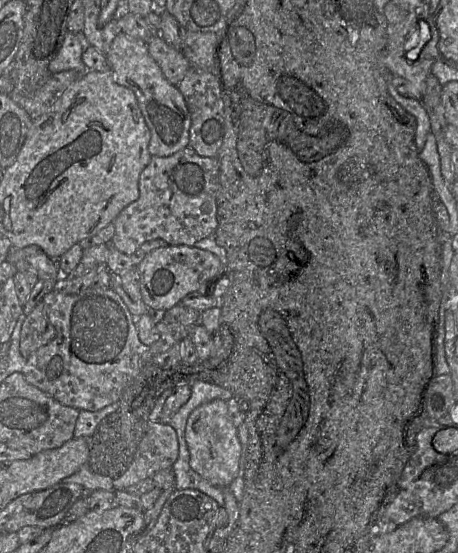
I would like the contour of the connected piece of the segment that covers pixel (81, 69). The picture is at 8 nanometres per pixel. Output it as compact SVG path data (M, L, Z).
M68 31L60 49L49 63L50 73L76 70L80 74L84 74L87 69L82 62L82 53L86 46L88 45L85 44L85 37L82 32L74 34Z

